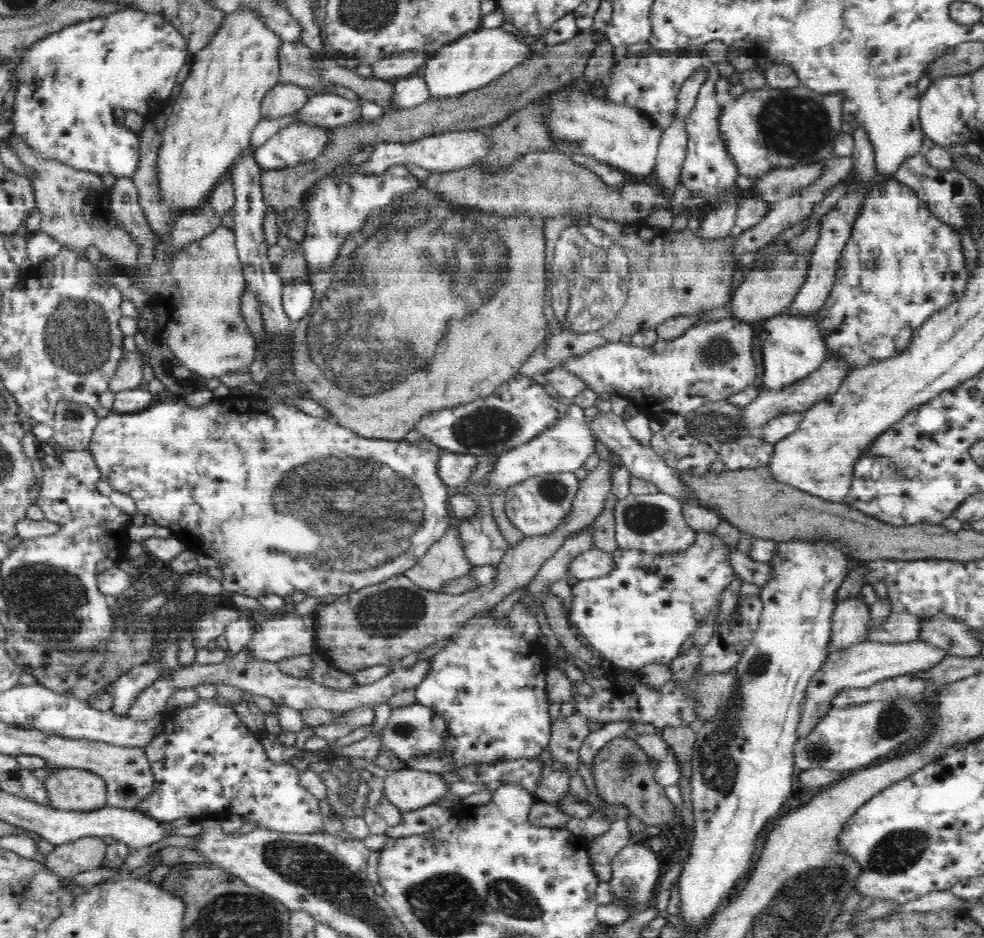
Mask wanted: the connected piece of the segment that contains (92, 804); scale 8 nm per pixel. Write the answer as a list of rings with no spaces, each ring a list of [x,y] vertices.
[[[56,767],[45,778],[48,808],[89,812],[107,805],[105,780],[81,768]]]

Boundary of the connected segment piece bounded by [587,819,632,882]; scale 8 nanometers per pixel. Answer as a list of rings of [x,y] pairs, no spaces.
[[[618,819],[609,824],[606,833],[588,842],[589,861],[599,882],[609,882],[613,858],[628,845],[631,834],[627,819]]]

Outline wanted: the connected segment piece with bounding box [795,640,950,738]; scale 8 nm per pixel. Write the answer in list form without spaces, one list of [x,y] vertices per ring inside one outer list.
[[[920,640],[894,644],[864,641],[849,647],[829,654],[824,666],[821,666],[820,670],[813,674],[812,680],[805,690],[804,700],[799,712],[799,723],[795,730],[798,738],[804,738],[810,734],[820,719],[827,715],[833,707],[832,700],[835,700],[840,692],[848,691],[850,688],[868,688],[879,680],[913,673],[914,671],[923,671],[940,664],[944,658],[950,656],[945,650]]]

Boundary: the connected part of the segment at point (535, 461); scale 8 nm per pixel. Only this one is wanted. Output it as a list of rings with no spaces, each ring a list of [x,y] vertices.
[[[572,405],[572,420],[560,428],[560,432],[548,432],[544,440],[536,440],[536,444],[522,444],[519,448],[512,448],[512,451],[504,452],[498,456],[491,471],[488,472],[487,480],[484,480],[484,495],[488,497],[496,494],[504,495],[510,486],[516,486],[524,482],[526,478],[538,476],[538,474],[556,474],[556,472],[574,472],[582,468],[586,458],[594,452],[595,437],[590,426],[584,421],[584,409]]]

